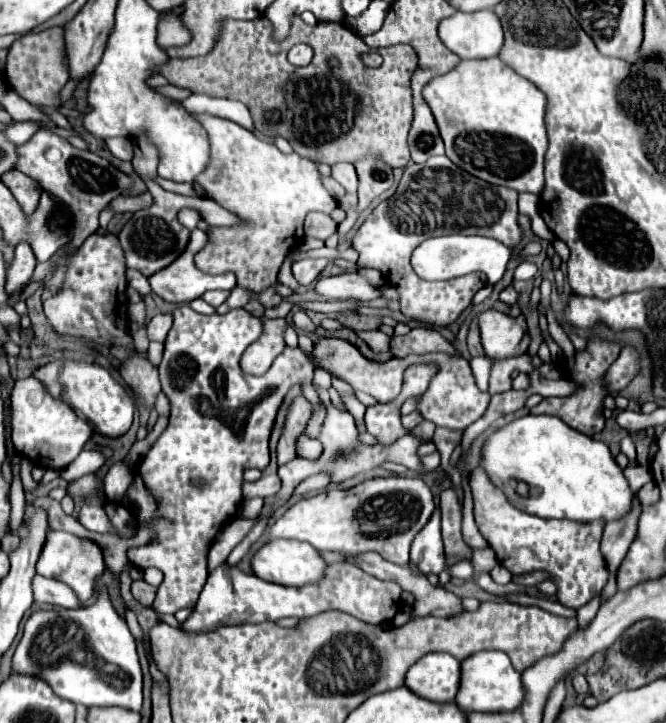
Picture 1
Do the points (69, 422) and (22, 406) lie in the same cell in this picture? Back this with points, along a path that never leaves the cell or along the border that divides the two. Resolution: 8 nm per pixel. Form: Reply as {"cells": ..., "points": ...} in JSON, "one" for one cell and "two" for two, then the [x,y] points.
{"cells":"one","points":[[45,427]]}

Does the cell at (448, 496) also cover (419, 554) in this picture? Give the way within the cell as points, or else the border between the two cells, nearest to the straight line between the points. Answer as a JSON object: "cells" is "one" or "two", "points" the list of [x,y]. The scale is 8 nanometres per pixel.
{"cells":"two","points":[[438,508],[441,512],[441,533],[446,556]]}

